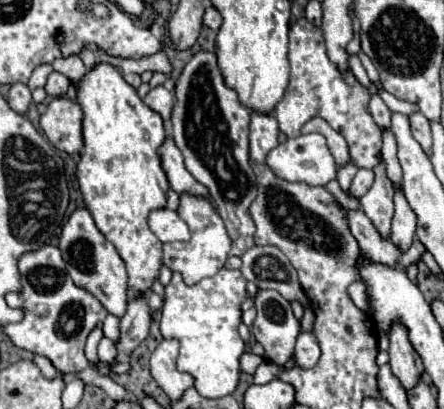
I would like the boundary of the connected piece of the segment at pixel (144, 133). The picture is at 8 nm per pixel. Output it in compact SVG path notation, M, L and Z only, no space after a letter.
M97 63L77 85L77 101L83 109L83 151L77 163L79 189L95 225L125 261L129 291L141 297L151 289L163 265L163 243L147 225L147 213L163 209L169 193L169 181L159 161L159 145L167 137L163 117L147 107L111 65Z

